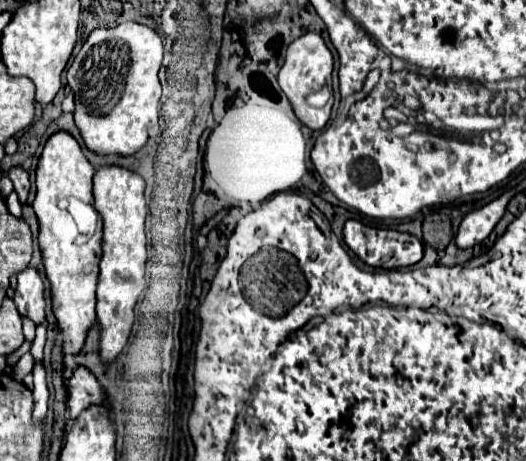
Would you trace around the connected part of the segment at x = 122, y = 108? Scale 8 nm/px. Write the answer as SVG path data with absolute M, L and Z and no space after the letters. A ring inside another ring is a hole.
M137 22L119 24L113 30L93 30L83 44L81 52L75 56L73 64L67 70L67 82L75 94L75 124L85 146L99 154L121 154L131 156L139 148L145 146L149 138L149 130L157 126L159 120L159 98L161 98L161 84L157 72L163 60L163 42L155 30Z

